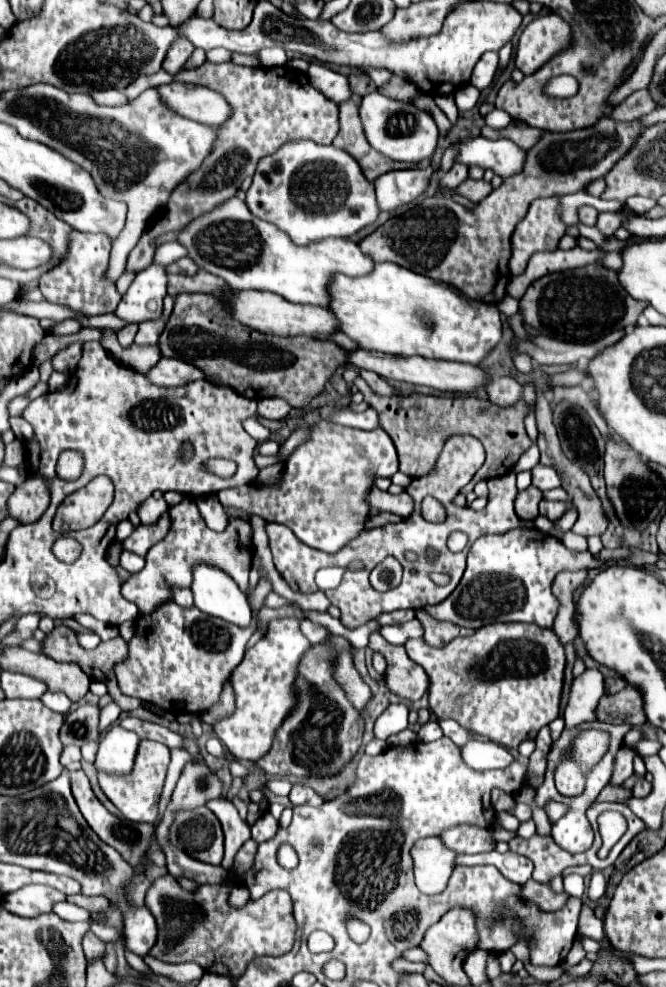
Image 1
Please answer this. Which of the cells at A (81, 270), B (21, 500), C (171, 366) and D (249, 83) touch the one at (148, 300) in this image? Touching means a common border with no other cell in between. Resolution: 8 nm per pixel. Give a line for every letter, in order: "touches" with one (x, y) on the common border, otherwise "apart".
A: touches (118, 303)
B: apart
C: apart
D: touches (145, 268)

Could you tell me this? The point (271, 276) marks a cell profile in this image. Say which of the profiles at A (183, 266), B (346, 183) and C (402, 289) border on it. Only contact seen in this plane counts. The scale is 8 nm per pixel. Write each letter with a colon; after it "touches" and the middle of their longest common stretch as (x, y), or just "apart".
A: touches (193, 261)
B: touches (288, 233)
C: touches (349, 277)

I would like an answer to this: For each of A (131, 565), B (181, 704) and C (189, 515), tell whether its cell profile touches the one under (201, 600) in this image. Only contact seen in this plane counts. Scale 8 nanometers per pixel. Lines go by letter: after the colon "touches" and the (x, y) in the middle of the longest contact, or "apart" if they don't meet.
A: apart
B: touches (222, 619)
C: touches (218, 570)

